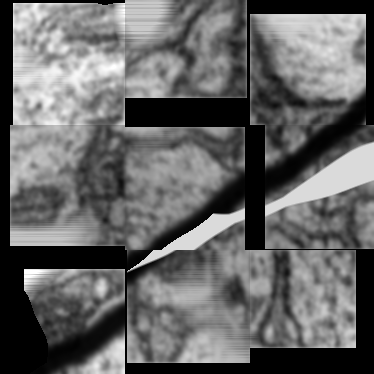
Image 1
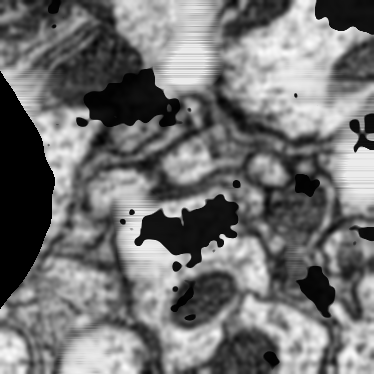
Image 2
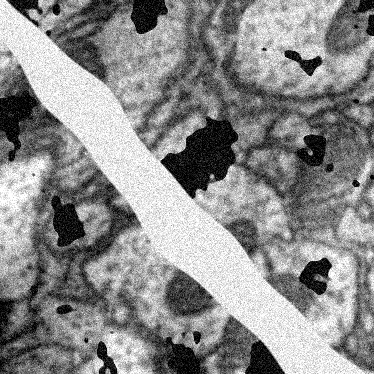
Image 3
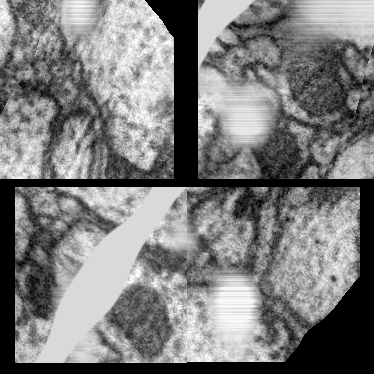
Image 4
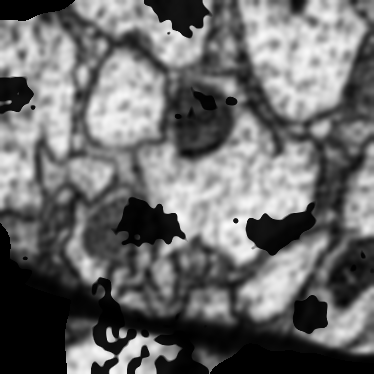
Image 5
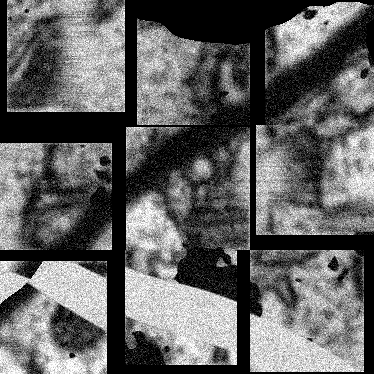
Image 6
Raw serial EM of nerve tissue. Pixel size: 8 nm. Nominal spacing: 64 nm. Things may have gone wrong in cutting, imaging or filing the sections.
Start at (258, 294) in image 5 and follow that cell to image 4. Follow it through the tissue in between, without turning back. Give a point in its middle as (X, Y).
(72, 155)

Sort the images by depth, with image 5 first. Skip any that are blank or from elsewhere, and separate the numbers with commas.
5, 1, 4, 6, 3, 2

